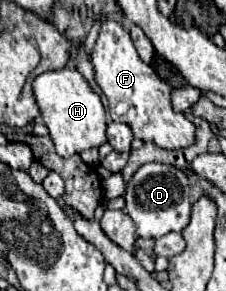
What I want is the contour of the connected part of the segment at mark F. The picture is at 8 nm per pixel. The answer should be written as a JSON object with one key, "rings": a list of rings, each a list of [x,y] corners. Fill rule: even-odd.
{"rings":[[[107,19],[101,25],[95,49],[91,53],[91,63],[95,67],[95,79],[109,101],[111,119],[127,123],[137,139],[153,141],[159,149],[185,149],[195,143],[195,125],[185,119],[183,113],[175,113],[171,107],[171,87],[157,77],[157,73],[141,61],[129,33],[121,23]],[[117,105],[125,105],[125,113],[117,113]]]}

